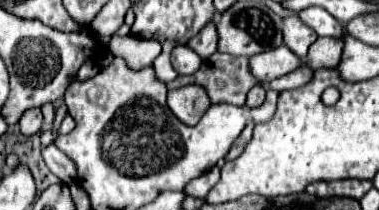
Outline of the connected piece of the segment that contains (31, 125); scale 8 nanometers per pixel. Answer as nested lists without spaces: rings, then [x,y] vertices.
[[[30,109],[28,113],[24,113],[24,117],[20,119],[20,127],[22,133],[26,137],[32,137],[36,133],[42,131],[42,111],[40,109]]]

